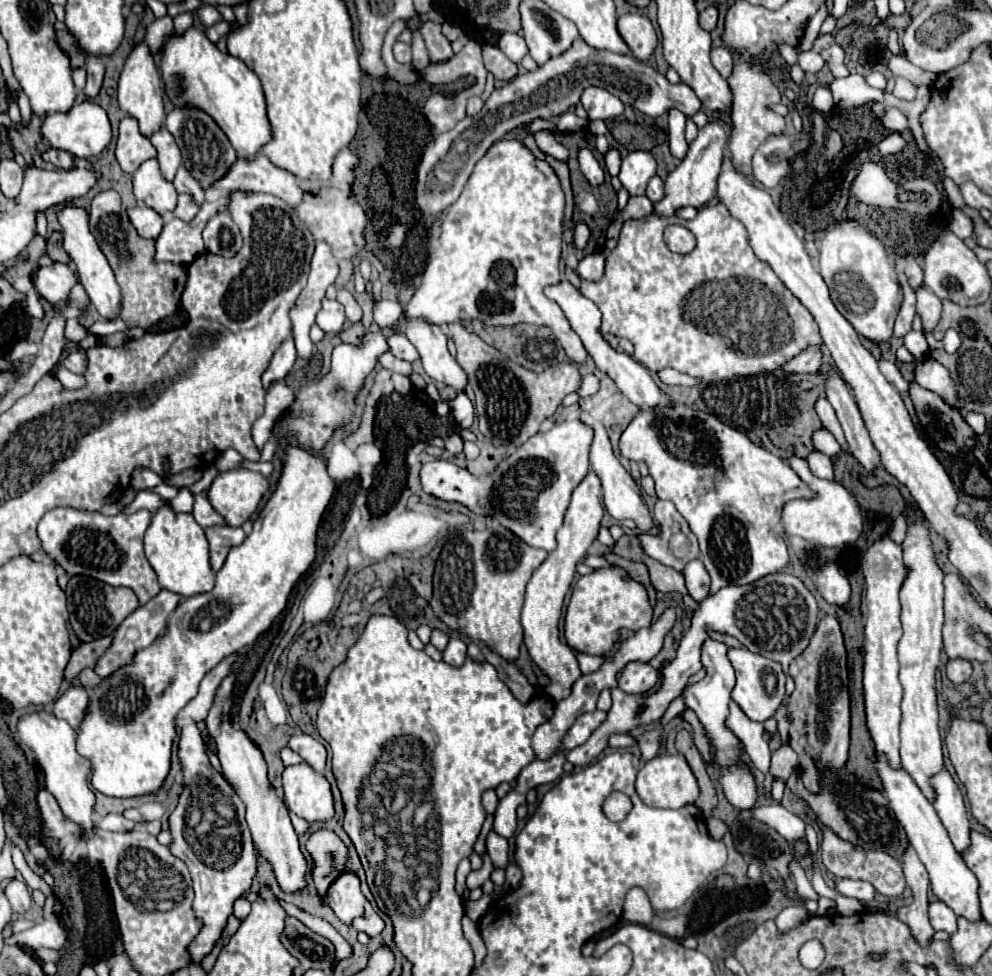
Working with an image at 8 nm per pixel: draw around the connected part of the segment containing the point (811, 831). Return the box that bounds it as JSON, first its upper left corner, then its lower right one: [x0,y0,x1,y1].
[805,823,819,858]

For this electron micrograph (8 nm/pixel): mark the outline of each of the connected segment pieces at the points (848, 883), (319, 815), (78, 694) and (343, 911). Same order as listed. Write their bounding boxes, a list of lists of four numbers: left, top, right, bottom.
[[836,880,874,902],[282,762,334,822],[54,686,88,728],[328,866,366,924]]

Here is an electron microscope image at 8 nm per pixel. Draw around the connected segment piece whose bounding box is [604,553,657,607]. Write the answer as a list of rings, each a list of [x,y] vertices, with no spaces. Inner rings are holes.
[[[612,553],[604,555],[604,558],[613,565],[618,565],[625,568],[634,580],[642,582],[642,584],[646,586],[651,606],[654,607],[656,605],[656,590],[651,584],[646,564],[642,564],[642,562],[638,562],[638,560],[632,560],[630,556],[622,556],[622,558],[620,558],[620,556],[616,556],[616,554]]]

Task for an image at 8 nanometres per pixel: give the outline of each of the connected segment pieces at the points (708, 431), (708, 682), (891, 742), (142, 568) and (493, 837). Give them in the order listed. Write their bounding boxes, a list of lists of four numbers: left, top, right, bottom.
[[620,402,812,594],[684,638,758,810],[862,538,906,766],[38,508,160,604],[486,830,508,868]]

